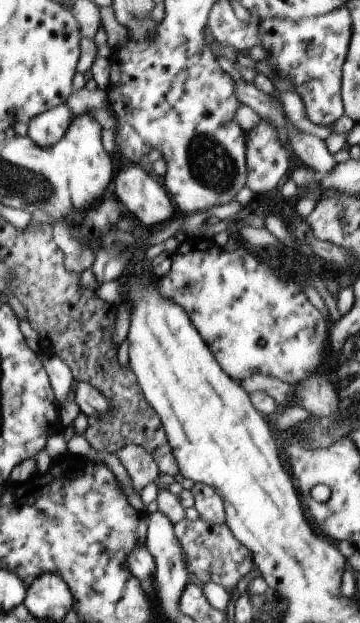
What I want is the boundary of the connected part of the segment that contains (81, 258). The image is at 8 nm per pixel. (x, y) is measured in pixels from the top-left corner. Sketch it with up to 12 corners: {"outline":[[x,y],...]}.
{"outline":[[50,220],[51,239],[68,272],[91,268],[94,251],[68,235],[63,220]]}

